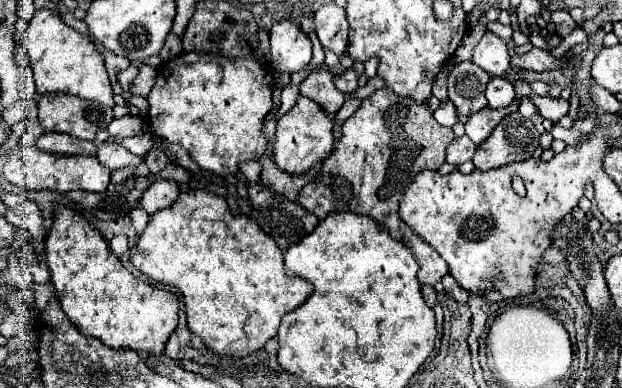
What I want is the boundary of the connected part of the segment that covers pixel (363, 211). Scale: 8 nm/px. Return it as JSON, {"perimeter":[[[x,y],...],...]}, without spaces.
{"perimeter":[[[385,87],[377,89],[373,95],[363,99],[361,107],[343,123],[341,131],[343,131],[343,137],[339,139],[339,145],[335,147],[331,157],[323,163],[315,183],[307,185],[299,191],[297,203],[305,211],[313,213],[319,221],[323,221],[333,211],[351,211],[357,215],[371,217],[381,227],[385,227],[393,239],[397,239],[405,247],[413,249],[413,257],[419,263],[419,273],[417,273],[419,283],[421,285],[435,285],[447,273],[447,263],[441,259],[441,255],[433,247],[427,247],[427,243],[423,239],[409,233],[409,229],[399,221],[397,203],[409,185],[409,177],[413,179],[415,173],[419,173],[421,169],[437,169],[439,165],[445,163],[445,149],[455,139],[453,131],[449,127],[441,127],[433,119],[433,115],[427,111],[425,103],[419,105],[419,103],[413,103],[413,99],[401,99]]]}

